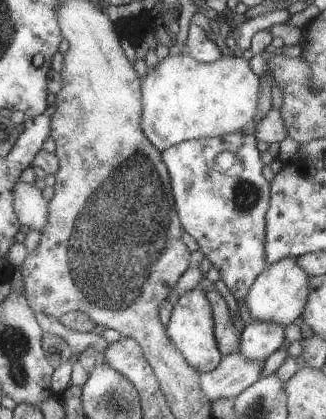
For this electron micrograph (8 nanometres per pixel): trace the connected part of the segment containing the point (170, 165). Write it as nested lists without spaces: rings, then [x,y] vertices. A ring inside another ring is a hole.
[[[229,133],[218,137],[201,137],[180,142],[162,152],[163,162],[170,174],[172,193],[183,230],[188,232],[200,246],[204,256],[219,271],[236,300],[246,302],[255,279],[270,266],[264,247],[266,239],[266,214],[270,207],[270,182],[263,175],[263,160],[257,149],[258,138],[254,134]],[[227,150],[235,154],[235,163],[223,172],[215,162],[216,156]]]

